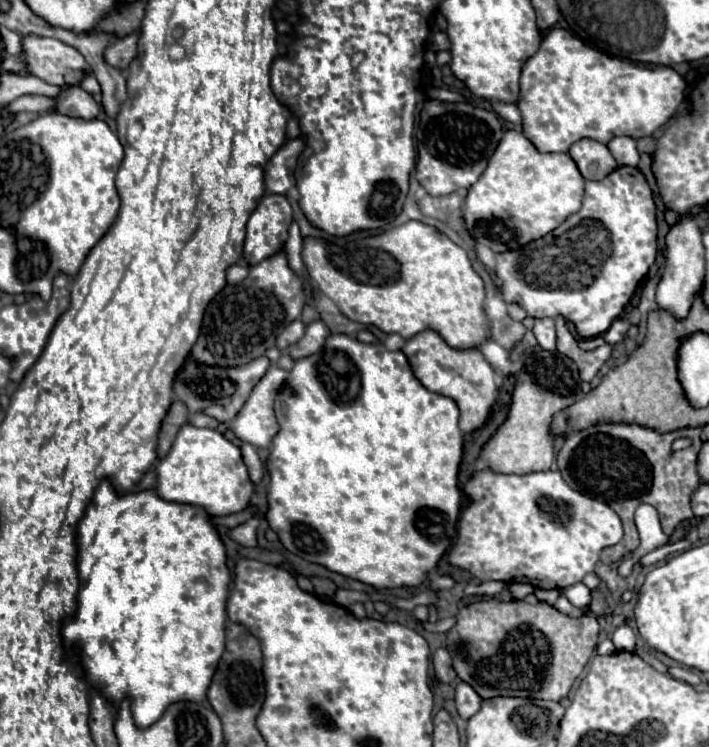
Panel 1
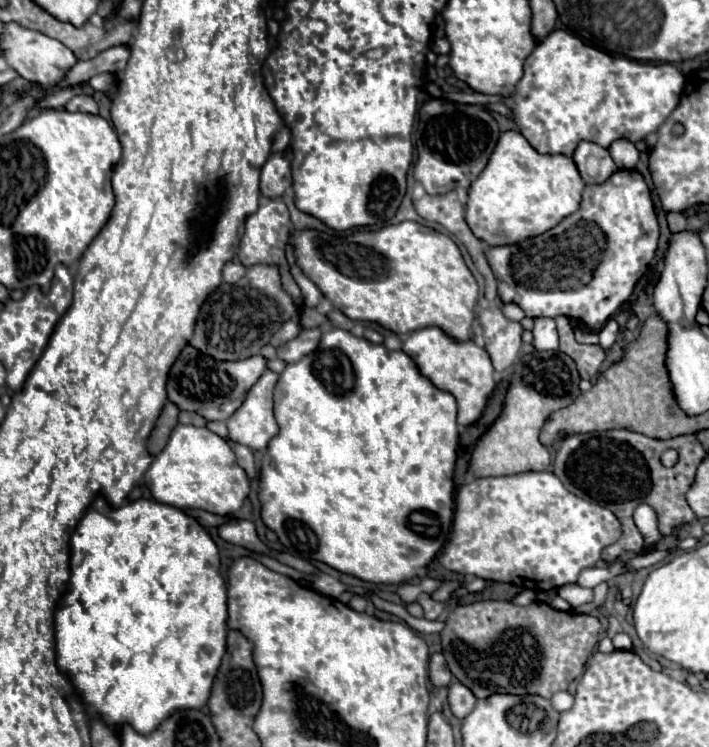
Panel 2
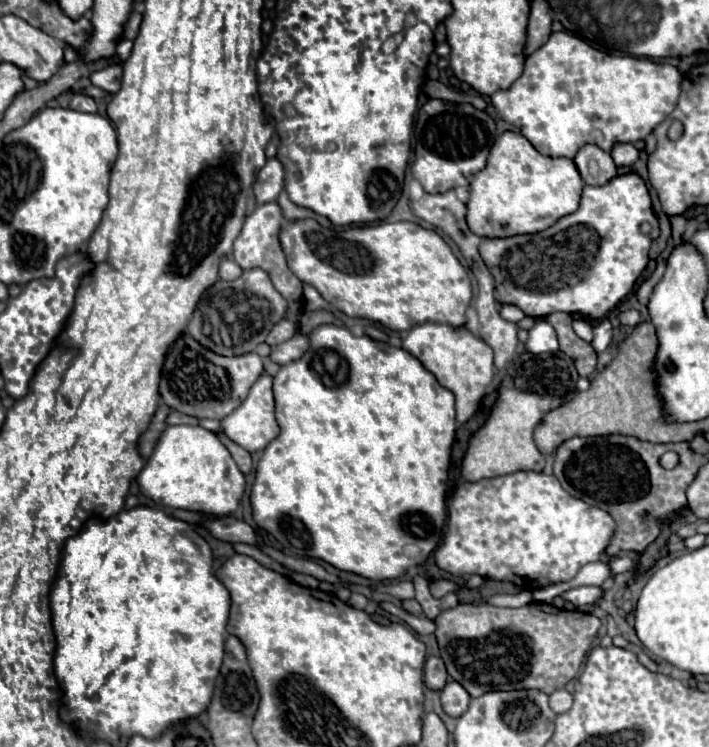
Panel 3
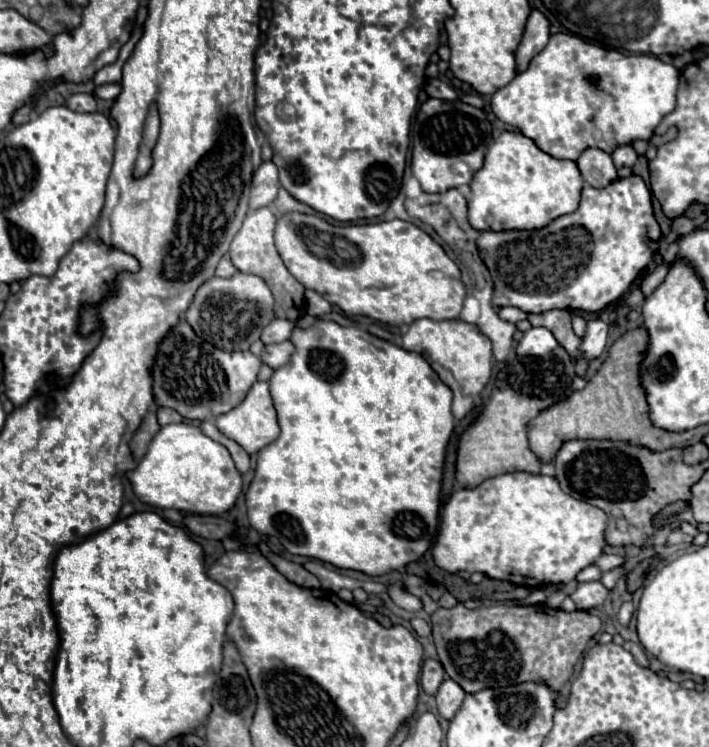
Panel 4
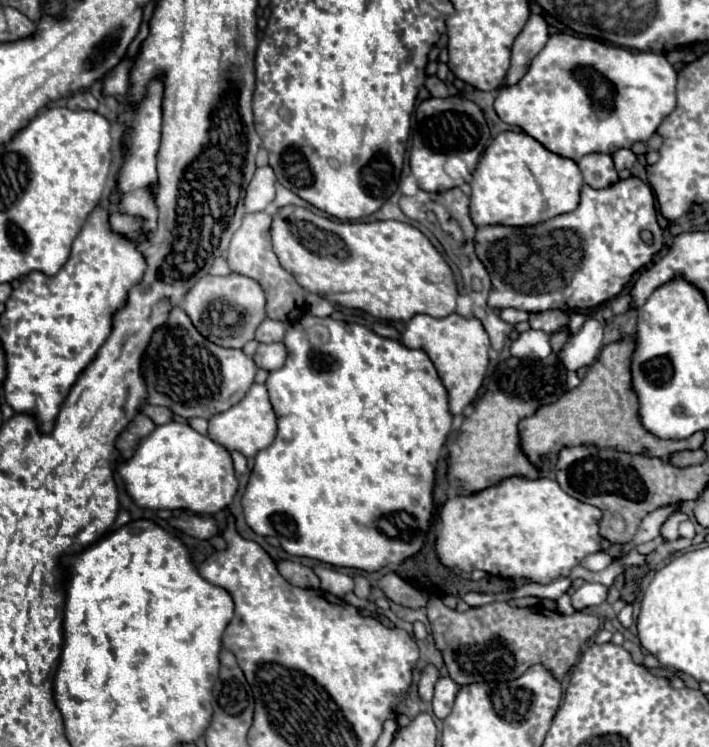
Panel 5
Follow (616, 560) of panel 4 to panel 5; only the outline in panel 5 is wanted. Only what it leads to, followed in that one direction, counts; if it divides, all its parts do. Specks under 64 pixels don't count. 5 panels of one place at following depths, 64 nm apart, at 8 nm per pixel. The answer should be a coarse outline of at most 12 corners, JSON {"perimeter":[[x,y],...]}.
{"perimeter":[[608,552],[590,554],[582,566],[598,572],[614,562]]}

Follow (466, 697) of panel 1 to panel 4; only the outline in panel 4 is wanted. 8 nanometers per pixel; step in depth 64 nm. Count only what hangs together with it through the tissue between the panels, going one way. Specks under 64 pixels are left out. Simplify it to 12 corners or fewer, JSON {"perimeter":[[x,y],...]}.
{"perimeter":[[444,680],[436,694],[440,716],[452,720],[466,692]]}

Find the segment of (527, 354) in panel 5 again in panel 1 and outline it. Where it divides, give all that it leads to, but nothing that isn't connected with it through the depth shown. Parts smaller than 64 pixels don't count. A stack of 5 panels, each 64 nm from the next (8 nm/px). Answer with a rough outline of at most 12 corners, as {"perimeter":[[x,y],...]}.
{"perimeter":[[552,318],[536,320],[534,332],[544,350],[556,348],[556,328]]}

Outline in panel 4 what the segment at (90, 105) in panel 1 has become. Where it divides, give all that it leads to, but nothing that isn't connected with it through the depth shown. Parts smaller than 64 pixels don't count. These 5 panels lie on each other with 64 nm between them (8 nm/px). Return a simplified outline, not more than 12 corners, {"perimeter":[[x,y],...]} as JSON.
{"perimeter":[[74,94],[66,106],[76,112],[96,112],[92,94]]}

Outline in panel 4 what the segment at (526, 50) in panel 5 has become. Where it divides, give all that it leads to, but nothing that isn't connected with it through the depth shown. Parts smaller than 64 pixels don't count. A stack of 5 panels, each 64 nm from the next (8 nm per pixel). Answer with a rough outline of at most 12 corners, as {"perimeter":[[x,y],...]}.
{"perimeter":[[532,10],[516,50],[518,72],[548,44],[550,22]]}

